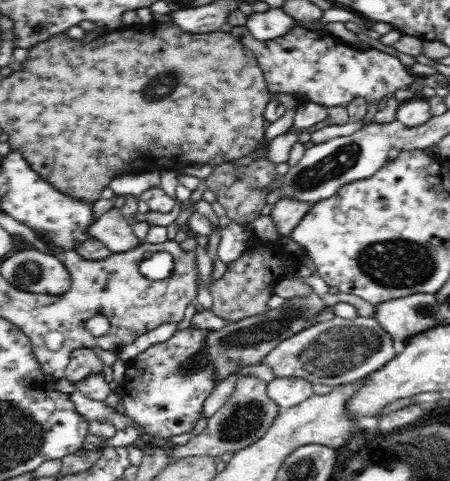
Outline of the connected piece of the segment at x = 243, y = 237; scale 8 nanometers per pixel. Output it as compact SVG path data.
M216 200L211 202L211 209L219 218L221 240L217 250L218 257L227 265L234 262L247 249L250 241L248 231L233 222L226 214L225 209Z

